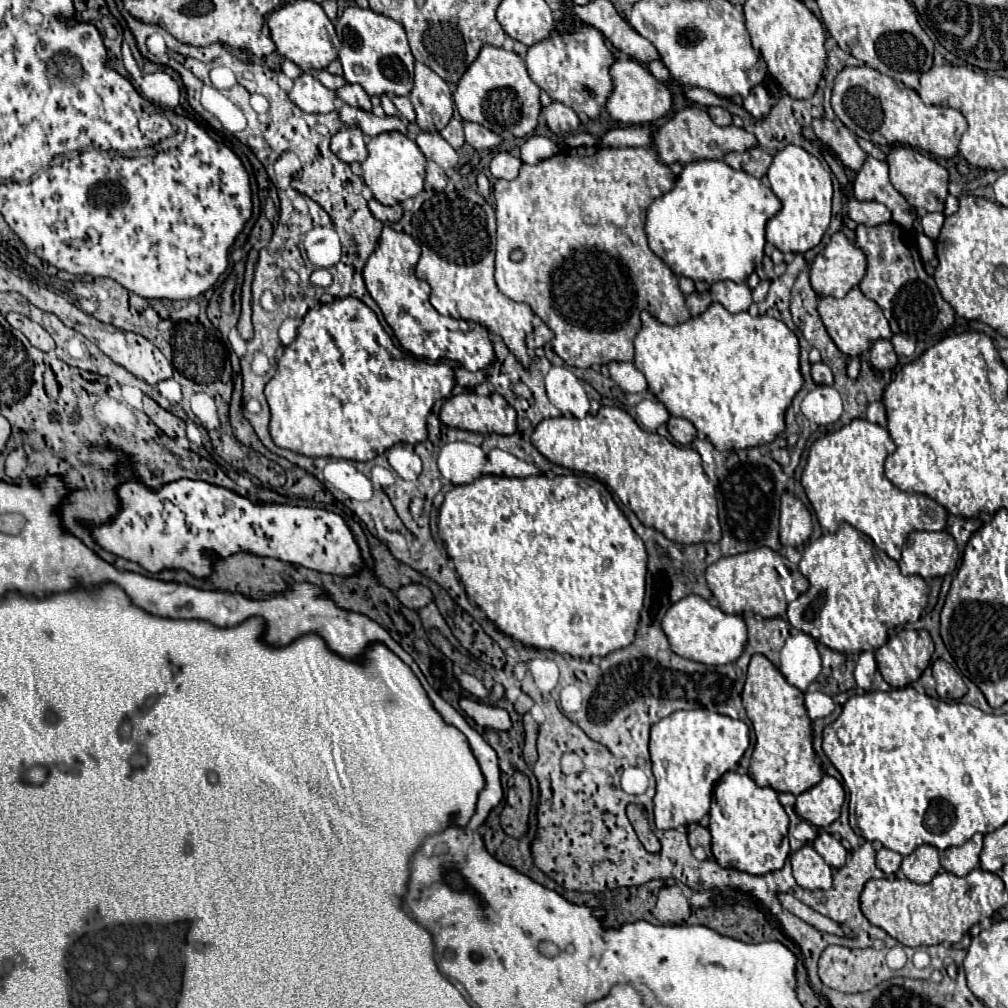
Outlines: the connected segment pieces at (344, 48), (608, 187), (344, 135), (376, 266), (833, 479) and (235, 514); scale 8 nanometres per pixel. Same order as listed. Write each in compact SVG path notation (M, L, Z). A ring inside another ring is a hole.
M350 5L338 17L336 33L342 37L338 59L348 83L358 83L370 97L410 95L414 87L414 57L410 53L406 33L396 21L382 17L372 9Z
M576 147L576 149L564 149L558 155L540 161L536 165L522 165L520 167L520 175L512 181L506 179L498 179L494 185L494 197L496 197L496 223L498 223L498 243L496 243L496 283L498 289L510 297L512 301L522 301L526 305L530 305L530 309L552 329L554 333L554 341L552 341L552 349L556 351L558 357L562 357L568 365L572 367L592 367L596 365L604 365L610 361L632 361L634 357L634 345L632 339L636 337L636 333L642 327L640 321L640 313L642 311L650 311L654 317L658 317L662 323L666 325L678 325L690 319L690 311L686 307L684 301L684 293L678 287L678 279L676 275L670 271L670 267L666 267L666 263L662 263L662 259L658 259L646 241L646 231L644 231L644 221L646 221L646 209L650 207L650 203L668 193L676 183L676 175L670 171L668 165L658 161L658 155L654 149L644 149L644 147L622 147L622 149L614 149L614 147ZM514 249L520 249L524 253L524 257L520 261L512 261L510 253Z
M342 127L330 143L330 151L344 163L362 163L366 159L364 133L358 127Z
M384 227L374 253L364 265L364 283L384 313L386 323L392 327L400 345L426 359L452 359L462 363L468 371L486 369L494 363L494 349L488 339L488 331L464 319L442 317L430 305L430 285L414 275L414 267L420 259L420 247L406 233L398 233L392 227Z
M854 419L836 433L818 439L808 453L802 475L804 491L824 531L834 533L840 523L850 523L868 535L878 549L894 561L912 531L942 531L948 511L934 499L920 493L906 493L884 477L884 461L896 449L888 429L866 419Z
M130 479L118 487L118 495L122 501L122 511L108 525L94 527L94 539L110 553L142 565L150 573L158 573L162 569L186 569L194 577L202 579L212 571L212 557L208 551L222 557L238 551L248 551L332 575L354 575L362 567L360 549L354 541L352 531L344 519L332 511L292 505L254 505L250 499L236 495L224 487L190 479L168 483L158 491L152 491L136 479Z

